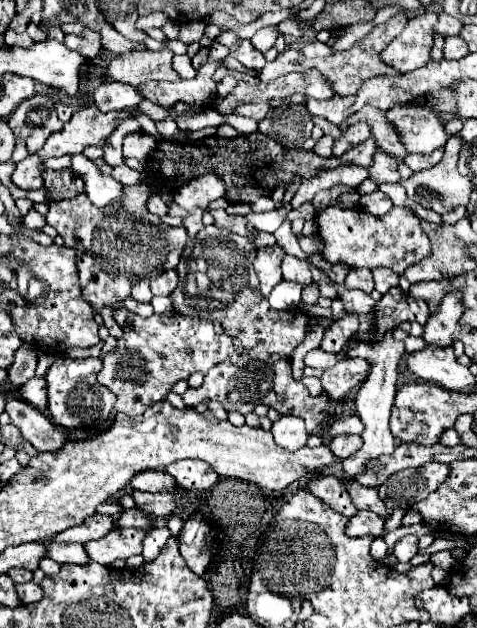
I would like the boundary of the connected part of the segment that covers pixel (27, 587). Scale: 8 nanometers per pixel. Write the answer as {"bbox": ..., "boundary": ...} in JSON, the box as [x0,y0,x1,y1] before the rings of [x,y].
{"bbox":[17,581,43,603],"boundary":[[[29,581],[29,583],[17,585],[17,595],[23,603],[37,603],[43,599],[43,589],[37,583]]]}

